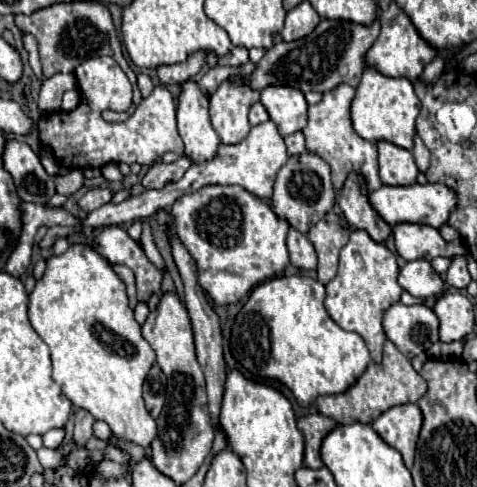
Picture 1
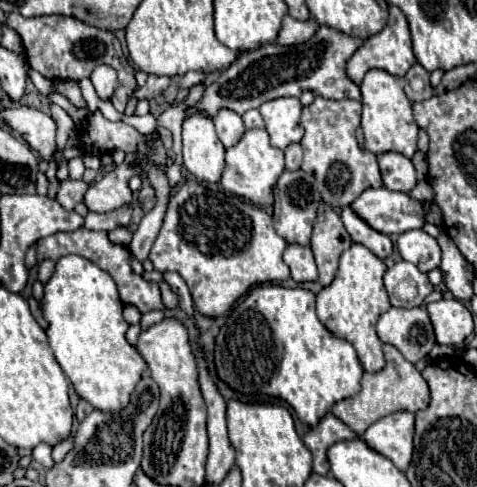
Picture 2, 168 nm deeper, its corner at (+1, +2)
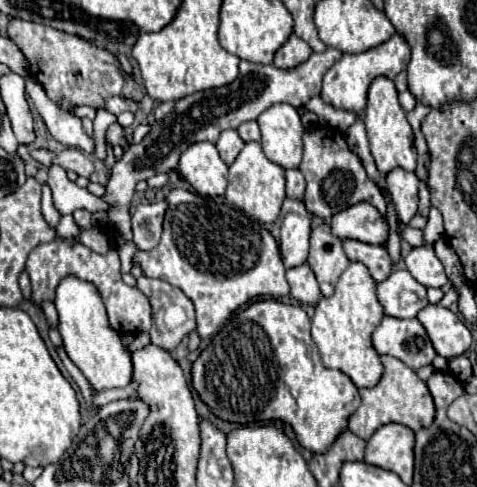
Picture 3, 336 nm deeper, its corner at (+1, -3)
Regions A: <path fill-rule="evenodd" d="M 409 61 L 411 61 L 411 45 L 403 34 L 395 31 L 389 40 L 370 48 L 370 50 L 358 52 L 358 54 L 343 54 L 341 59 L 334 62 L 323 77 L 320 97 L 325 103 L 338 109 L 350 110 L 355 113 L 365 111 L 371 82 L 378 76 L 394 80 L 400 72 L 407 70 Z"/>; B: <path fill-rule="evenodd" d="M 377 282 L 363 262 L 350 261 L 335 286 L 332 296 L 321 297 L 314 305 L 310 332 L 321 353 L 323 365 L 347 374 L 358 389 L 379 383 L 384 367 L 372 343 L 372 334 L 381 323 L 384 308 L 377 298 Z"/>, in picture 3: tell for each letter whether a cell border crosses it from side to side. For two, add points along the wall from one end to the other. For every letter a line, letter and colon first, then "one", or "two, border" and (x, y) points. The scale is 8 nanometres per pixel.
A: one
B: one

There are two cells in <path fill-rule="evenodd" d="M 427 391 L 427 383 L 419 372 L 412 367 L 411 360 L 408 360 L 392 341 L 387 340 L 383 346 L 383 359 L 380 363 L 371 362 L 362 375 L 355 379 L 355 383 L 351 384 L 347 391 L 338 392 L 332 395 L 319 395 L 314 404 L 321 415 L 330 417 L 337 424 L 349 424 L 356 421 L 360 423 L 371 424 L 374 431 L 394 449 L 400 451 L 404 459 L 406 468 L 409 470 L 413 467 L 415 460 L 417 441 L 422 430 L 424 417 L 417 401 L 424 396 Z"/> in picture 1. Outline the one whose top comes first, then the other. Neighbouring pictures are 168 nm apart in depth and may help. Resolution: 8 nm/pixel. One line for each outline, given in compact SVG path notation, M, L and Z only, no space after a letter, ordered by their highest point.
M387 340L383 346L383 359L380 363L372 361L369 367L362 372L362 375L360 375L358 379L355 379L355 383L351 384L350 388L347 388L347 391L332 395L319 395L314 404L321 415L330 417L330 419L336 421L337 424L349 424L356 421L371 424L372 421L376 420L381 413L384 413L384 411L387 411L390 407L407 403L417 404L417 401L424 396L426 391L427 383L424 381L424 378L419 375L419 372L414 370L411 360L408 360L392 341Z
M407 403L390 407L372 421L371 425L388 445L400 451L406 468L410 470L415 460L423 422L420 407L417 404Z

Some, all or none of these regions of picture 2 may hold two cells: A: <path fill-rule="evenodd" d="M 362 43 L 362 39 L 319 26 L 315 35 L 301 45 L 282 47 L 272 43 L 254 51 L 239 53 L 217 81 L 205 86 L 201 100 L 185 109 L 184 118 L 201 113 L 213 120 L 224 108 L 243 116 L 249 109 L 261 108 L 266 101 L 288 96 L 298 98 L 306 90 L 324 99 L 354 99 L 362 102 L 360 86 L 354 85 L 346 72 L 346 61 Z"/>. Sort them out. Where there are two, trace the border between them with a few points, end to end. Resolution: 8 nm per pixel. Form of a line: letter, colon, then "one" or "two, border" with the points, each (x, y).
A: one

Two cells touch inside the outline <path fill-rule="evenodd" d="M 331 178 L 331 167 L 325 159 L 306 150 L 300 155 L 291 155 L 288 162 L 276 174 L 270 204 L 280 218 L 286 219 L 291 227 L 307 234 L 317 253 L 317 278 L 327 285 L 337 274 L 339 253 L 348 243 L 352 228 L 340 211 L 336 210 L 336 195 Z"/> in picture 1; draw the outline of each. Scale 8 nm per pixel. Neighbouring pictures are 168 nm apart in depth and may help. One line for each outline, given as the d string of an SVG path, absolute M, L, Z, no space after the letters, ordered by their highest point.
M306 150L300 155L289 156L288 162L280 168L276 174L270 204L276 215L286 219L291 227L307 234L323 215L336 209L337 194L338 190L332 184L330 165L316 153Z
M333 209L308 230L307 237L317 253L317 278L327 285L337 274L339 253L348 243L352 228L340 211Z

